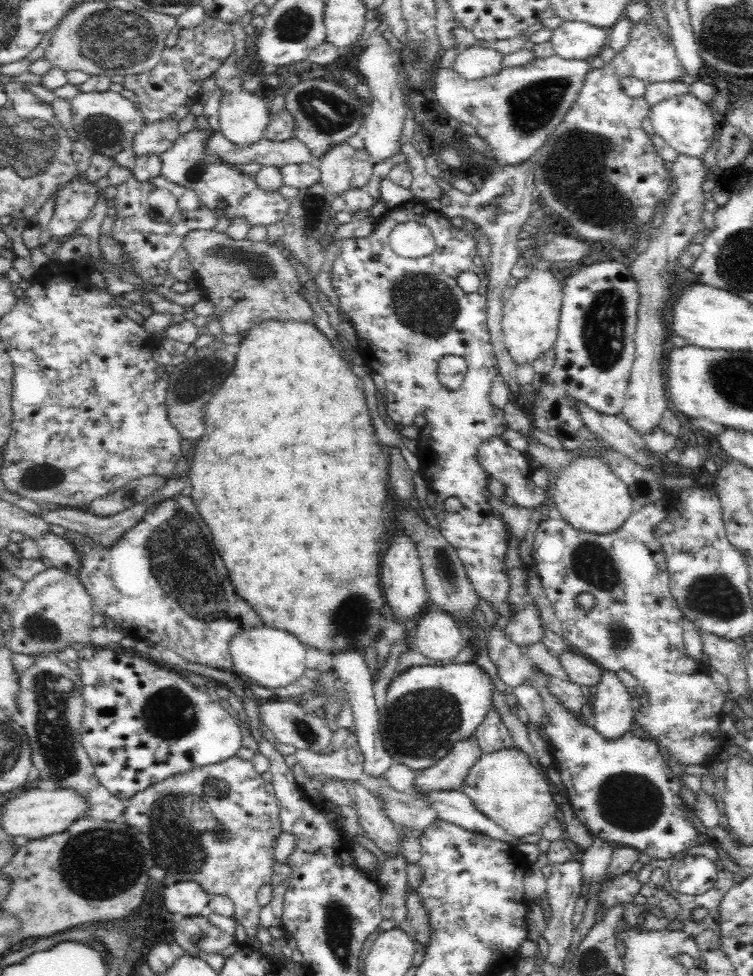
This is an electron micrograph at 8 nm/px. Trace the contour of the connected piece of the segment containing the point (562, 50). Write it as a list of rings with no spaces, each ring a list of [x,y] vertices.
[[[564,21],[549,40],[556,55],[564,60],[591,60],[605,48],[608,30],[584,22]]]

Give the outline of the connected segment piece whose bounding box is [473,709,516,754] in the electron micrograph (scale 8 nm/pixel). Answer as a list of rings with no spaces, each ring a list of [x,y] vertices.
[[[492,709],[486,714],[484,722],[474,731],[473,736],[476,737],[478,747],[483,754],[492,754],[492,752],[516,746],[508,731],[506,726],[503,725],[500,714]]]

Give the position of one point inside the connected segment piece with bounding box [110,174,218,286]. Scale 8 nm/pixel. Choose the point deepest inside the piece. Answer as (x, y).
(153, 217)

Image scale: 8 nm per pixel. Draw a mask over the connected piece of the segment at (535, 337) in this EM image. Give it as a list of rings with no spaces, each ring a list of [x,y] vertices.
[[[532,268],[513,288],[510,298],[503,301],[504,344],[517,366],[526,362],[532,364],[540,354],[553,348],[559,329],[562,287],[562,281],[556,279],[554,273]]]

